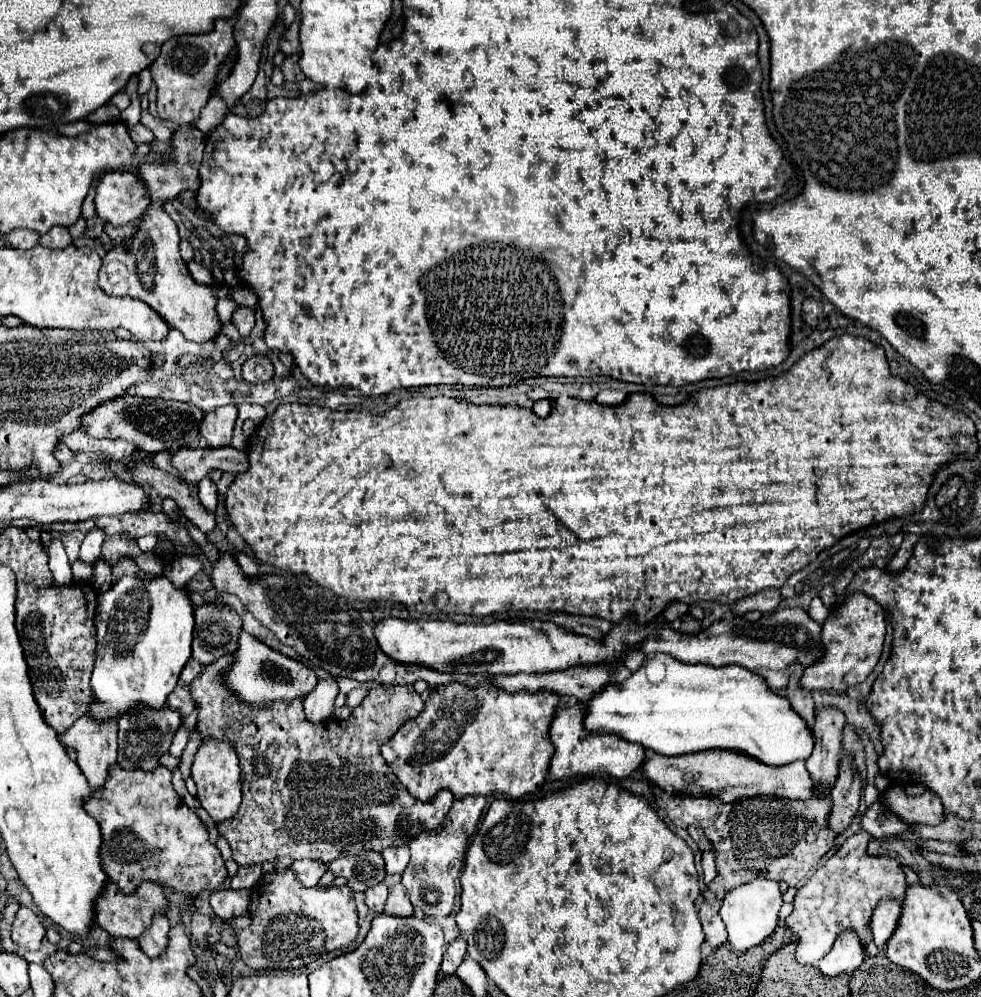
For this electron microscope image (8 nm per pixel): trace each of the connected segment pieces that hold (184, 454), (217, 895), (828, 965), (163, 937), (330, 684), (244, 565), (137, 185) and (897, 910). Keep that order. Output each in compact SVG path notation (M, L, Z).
M182 447L170 455L170 463L178 471L178 475L190 485L198 485L212 469L242 473L248 467L246 453L234 447L220 449Z
M218 889L210 895L210 905L214 909L214 913L222 919L222 921L230 921L234 917L242 917L248 915L248 905L250 905L250 891L240 889L240 891L232 891L232 889Z
M846 931L838 937L832 951L818 963L818 969L826 977L838 977L838 975L850 975L858 965L862 965L864 953L862 943L856 937L856 933Z
M156 915L154 921L152 921L152 927L138 937L140 949L142 949L150 959L160 957L160 955L166 951L166 945L168 945L168 931L170 931L168 919L162 917L162 915Z
M332 679L318 681L316 689L304 699L306 719L312 723L322 723L334 713L334 697L338 695L338 685Z
M244 552L239 556L238 564L241 567L242 571L245 573L245 575L252 579L258 578L259 572L257 564Z
M106 171L96 183L96 215L112 225L136 221L148 207L146 187L134 173Z
M880 901L874 915L872 915L872 937L876 947L884 953L886 951L886 941L890 935L894 935L894 929L898 925L898 915L902 913L900 903L896 901Z

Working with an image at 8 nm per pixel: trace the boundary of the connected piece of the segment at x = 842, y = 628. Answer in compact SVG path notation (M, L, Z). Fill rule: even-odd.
M854 593L850 601L842 603L840 609L832 611L830 617L824 621L822 625L824 655L820 657L820 661L804 669L804 675L800 677L798 685L810 691L814 689L844 691L852 685L862 683L872 673L882 655L884 637L886 637L886 619L880 603L874 601L872 597L866 597L864 593Z

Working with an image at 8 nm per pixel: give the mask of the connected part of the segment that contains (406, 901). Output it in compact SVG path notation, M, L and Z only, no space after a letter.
M402 883L390 887L390 895L388 895L384 913L392 915L392 917L412 917L414 915L414 907L412 907L406 887Z

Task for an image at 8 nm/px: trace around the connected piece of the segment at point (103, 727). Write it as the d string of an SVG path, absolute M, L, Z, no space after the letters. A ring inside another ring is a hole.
M84 715L60 735L62 745L76 749L78 767L88 779L92 791L102 789L106 777L110 777L110 767L116 765L116 731L116 721L98 723Z

